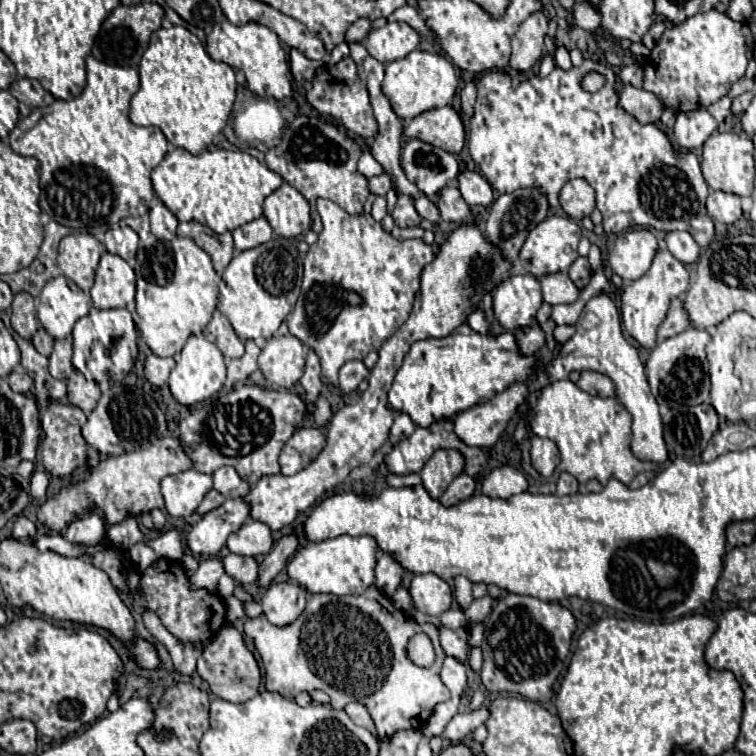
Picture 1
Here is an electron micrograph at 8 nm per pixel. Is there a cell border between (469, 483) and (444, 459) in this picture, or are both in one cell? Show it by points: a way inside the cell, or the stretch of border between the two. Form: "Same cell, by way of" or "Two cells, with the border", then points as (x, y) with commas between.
Two cells, with the border (439, 499), (449, 487), (449, 484), (457, 476), (464, 473)

